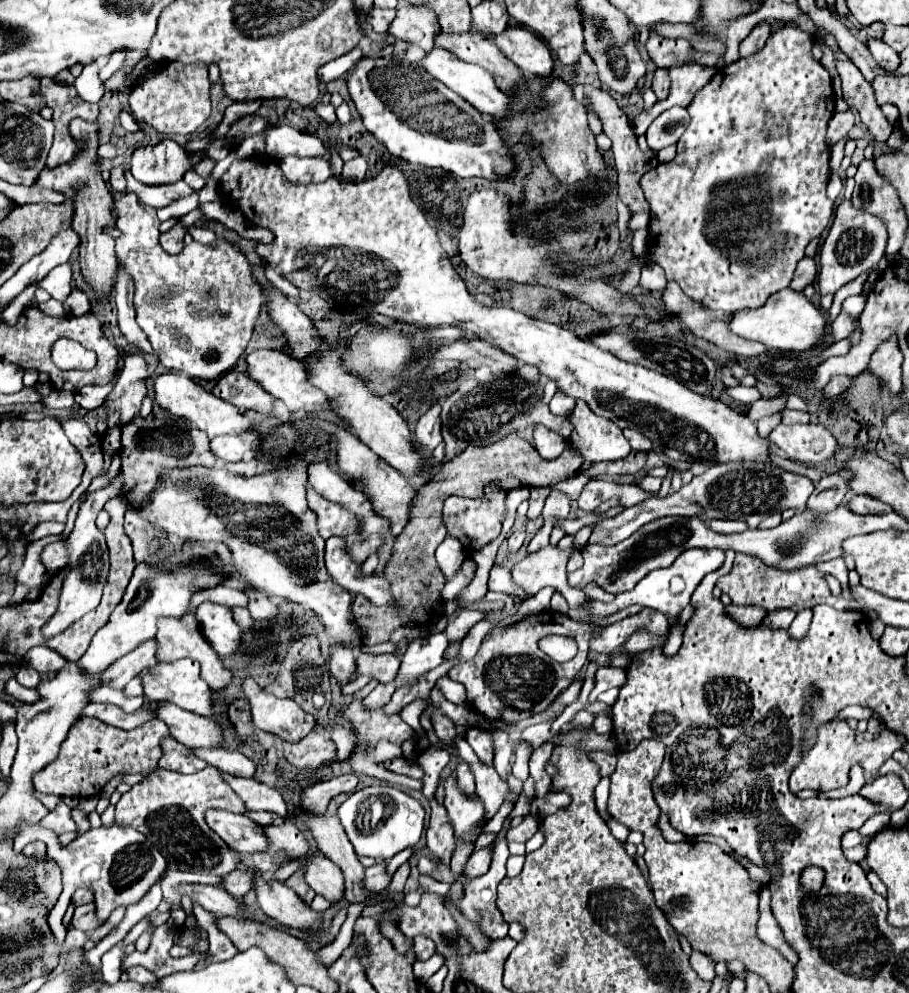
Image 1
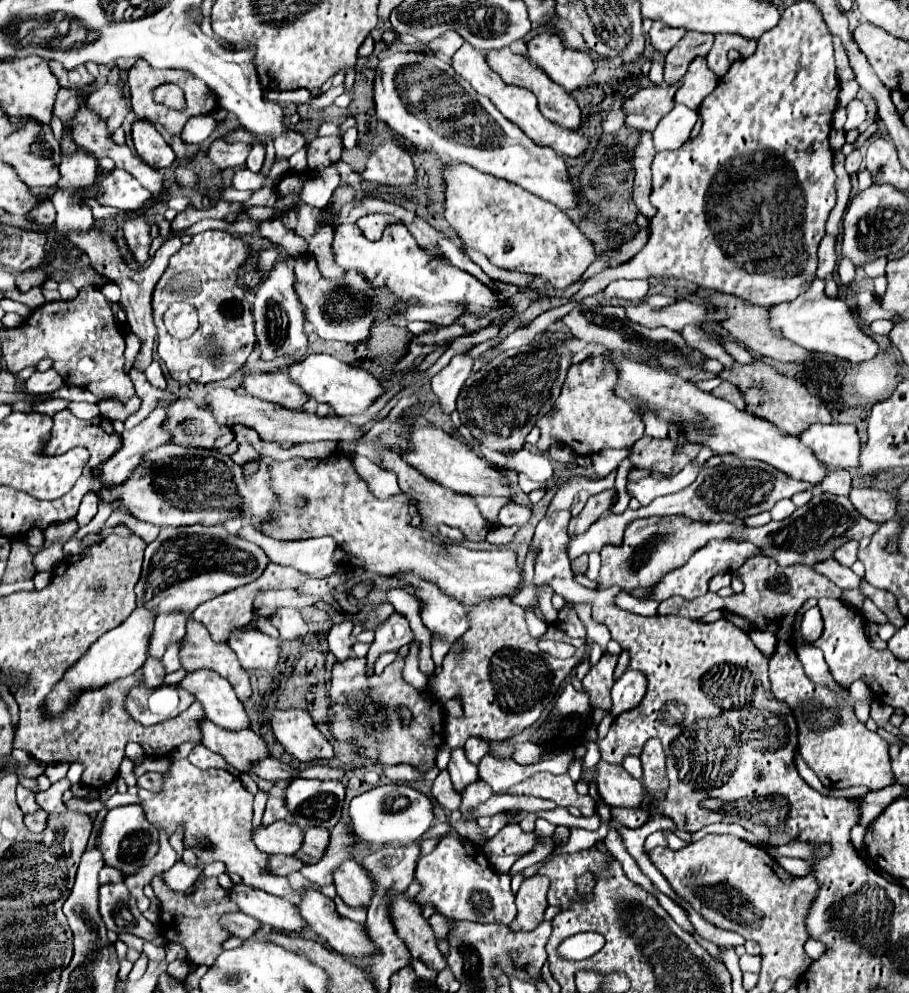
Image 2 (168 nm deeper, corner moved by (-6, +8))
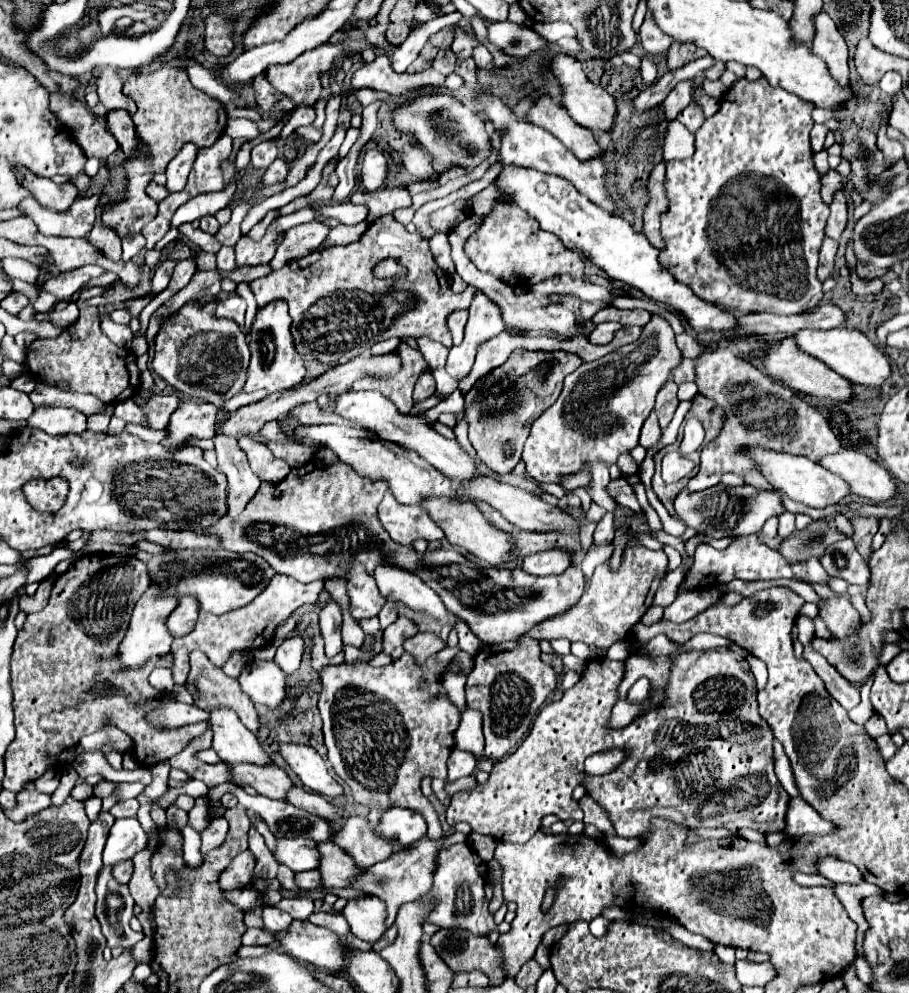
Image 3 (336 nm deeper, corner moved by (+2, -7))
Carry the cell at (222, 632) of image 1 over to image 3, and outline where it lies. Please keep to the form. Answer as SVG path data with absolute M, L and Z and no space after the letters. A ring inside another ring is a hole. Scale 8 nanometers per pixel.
M249 660L239 676L241 690L269 708L277 708L285 698L285 674L273 660Z

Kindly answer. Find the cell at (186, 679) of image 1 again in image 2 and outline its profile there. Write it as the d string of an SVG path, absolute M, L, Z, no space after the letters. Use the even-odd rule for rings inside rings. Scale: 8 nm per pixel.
M209 669L187 673L179 687L193 693L197 701L203 703L207 719L219 725L221 729L241 731L251 727L245 707L237 699L233 685L229 685L229 681L225 681L219 673Z

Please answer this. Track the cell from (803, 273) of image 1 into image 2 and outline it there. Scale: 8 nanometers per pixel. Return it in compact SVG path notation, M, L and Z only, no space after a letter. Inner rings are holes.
M825 235L821 245L819 245L819 269L817 269L819 279L829 277L837 267L839 257L835 253L835 241L837 241L835 235Z

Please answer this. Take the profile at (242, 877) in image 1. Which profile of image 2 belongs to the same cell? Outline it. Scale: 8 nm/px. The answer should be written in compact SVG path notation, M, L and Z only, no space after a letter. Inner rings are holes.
M273 855L271 857L271 873L277 875L289 875L293 871L299 871L303 865L301 859L297 859L295 855Z

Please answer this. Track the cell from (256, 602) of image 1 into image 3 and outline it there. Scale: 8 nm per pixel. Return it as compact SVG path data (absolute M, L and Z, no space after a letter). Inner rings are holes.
M291 636L291 638L283 640L281 646L277 648L275 662L281 666L281 670L285 674L291 674L299 668L301 654L303 654L303 638L301 636Z

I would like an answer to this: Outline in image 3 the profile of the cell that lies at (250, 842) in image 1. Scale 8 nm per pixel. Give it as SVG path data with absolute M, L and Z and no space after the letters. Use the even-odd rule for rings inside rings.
M279 838L273 858L293 872L313 870L317 868L317 852L313 852L315 846L317 846L315 840Z

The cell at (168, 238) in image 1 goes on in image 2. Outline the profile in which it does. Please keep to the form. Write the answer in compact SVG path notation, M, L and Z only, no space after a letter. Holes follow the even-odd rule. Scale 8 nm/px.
M89 229L85 233L71 233L65 243L59 243L55 249L67 249L67 247L79 247L87 253L89 257L89 263L91 263L91 269L95 269L97 273L109 277L109 279L121 287L121 301L119 301L119 307L127 313L127 323L129 323L129 329L141 339L141 351L139 355L135 357L135 363L133 367L137 371L145 371L151 363L151 353L153 353L153 343L155 343L155 337L157 337L157 327L153 323L153 311L149 309L149 303L151 303L151 297L153 297L153 289L161 277L161 273L167 269L167 263L169 263L169 257L173 253L177 253L181 249L181 237L169 237L161 247L159 251L155 253L155 257L151 259L149 267L145 265L139 273L131 270L125 265L125 259L123 255L119 253L119 247L115 243L115 237L109 235L109 233L103 233L103 231L97 231L97 229Z

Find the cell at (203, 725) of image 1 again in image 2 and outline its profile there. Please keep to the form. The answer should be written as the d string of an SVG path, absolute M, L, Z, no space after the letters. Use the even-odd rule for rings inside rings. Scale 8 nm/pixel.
M203 721L201 733L203 733L201 743L207 749L219 753L229 765L233 765L241 773L247 773L253 763L269 757L267 743L249 729L235 733L235 731L219 729L211 721Z

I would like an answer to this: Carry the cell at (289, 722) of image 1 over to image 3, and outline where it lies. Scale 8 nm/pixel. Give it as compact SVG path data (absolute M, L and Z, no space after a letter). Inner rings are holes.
M279 744L279 754L301 778L305 788L325 798L335 798L343 792L341 784L335 782L333 774L327 768L327 762L315 752L315 748L305 744Z

